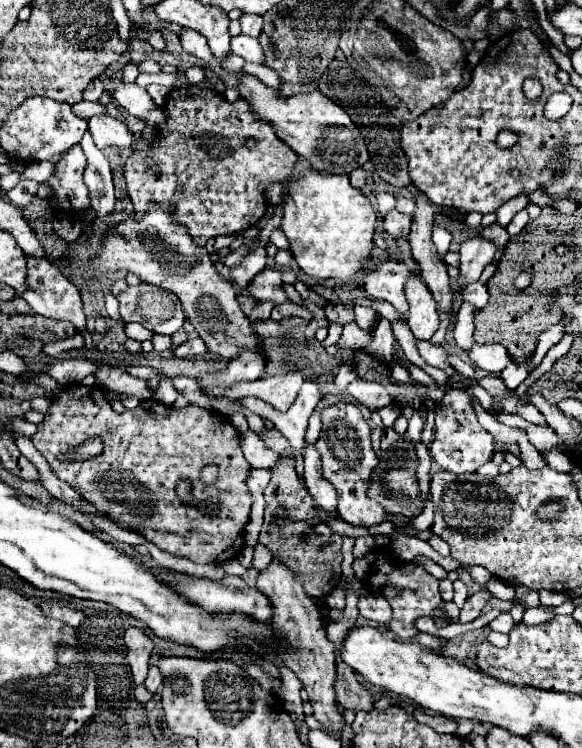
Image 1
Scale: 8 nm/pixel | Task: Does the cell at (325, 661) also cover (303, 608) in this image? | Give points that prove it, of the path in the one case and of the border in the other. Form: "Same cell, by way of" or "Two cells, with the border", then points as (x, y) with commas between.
Same cell, by way of (307, 638)

